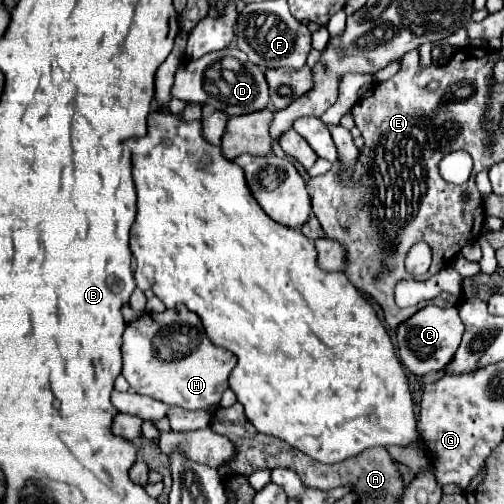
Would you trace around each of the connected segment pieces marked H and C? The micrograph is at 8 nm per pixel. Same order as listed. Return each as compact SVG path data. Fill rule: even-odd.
M175 307L167 309L163 313L145 313L137 321L129 323L123 333L123 377L141 395L149 395L157 401L163 401L173 407L183 409L207 409L209 405L217 405L221 401L223 391L229 387L227 377L237 365L237 359L231 351L215 347L209 337L205 335L205 329L201 325L201 319L191 313L187 307Z
M427 305L419 309L411 319L403 321L395 329L397 335L397 345L399 345L399 357L403 365L413 373L413 375L425 375L431 371L443 371L447 363L453 359L461 335L463 335L463 323L457 315L457 307L437 307L437 305Z

